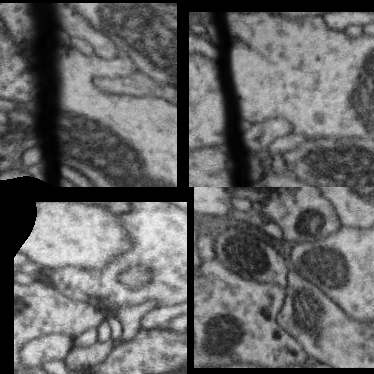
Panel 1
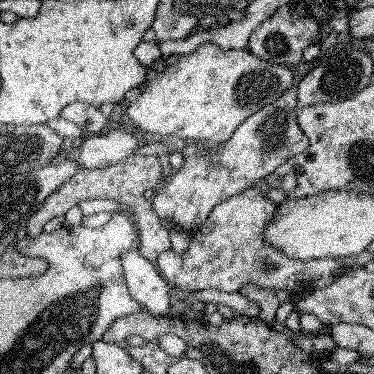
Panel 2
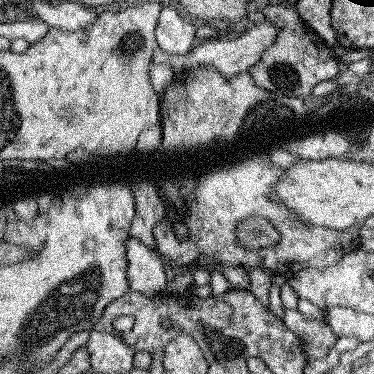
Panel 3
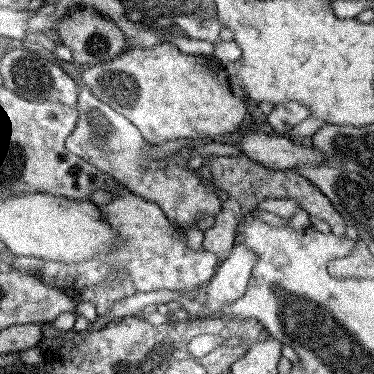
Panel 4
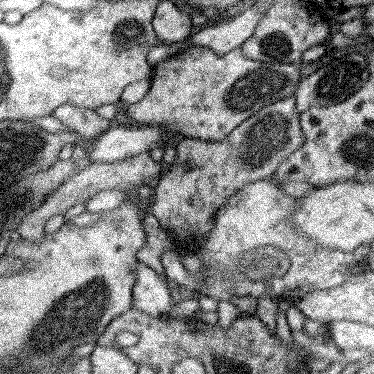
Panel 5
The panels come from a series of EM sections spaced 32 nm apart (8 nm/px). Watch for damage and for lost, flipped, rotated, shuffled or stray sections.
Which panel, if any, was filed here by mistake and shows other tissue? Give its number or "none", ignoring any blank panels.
none

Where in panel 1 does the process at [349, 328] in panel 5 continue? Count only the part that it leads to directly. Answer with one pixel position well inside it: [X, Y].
[36, 353]

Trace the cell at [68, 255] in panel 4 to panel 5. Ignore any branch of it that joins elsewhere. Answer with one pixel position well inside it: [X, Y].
[349, 214]

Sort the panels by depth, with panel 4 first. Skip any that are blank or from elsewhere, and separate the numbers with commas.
4, 2, 1, 3, 5

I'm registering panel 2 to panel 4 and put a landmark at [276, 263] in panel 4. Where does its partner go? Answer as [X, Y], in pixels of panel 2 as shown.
[97, 263]

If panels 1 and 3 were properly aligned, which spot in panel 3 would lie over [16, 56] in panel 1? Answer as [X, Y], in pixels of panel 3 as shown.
[189, 211]

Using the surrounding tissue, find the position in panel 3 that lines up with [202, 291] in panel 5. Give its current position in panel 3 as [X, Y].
[195, 264]

